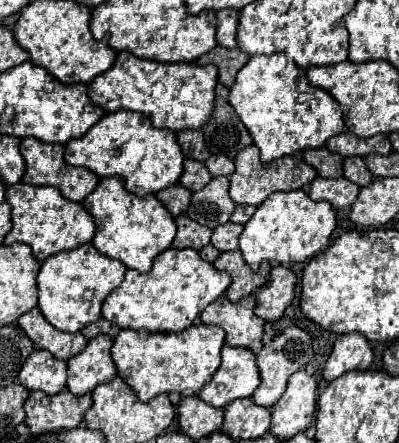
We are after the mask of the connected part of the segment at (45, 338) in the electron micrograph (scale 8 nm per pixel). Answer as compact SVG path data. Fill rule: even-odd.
M33 308L27 314L23 314L19 318L19 326L35 342L37 348L49 350L55 358L69 360L71 356L79 354L87 346L87 338L81 332L75 332L75 334L59 332L45 320L45 316L39 312L39 308ZM59 354L63 354L63 356L59 356Z

